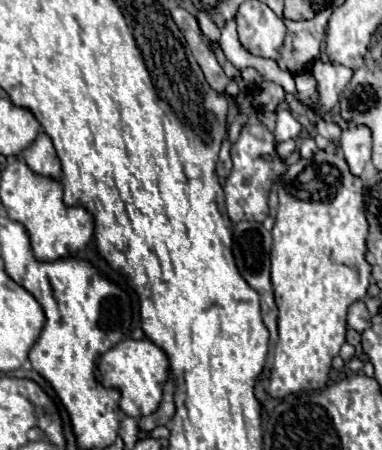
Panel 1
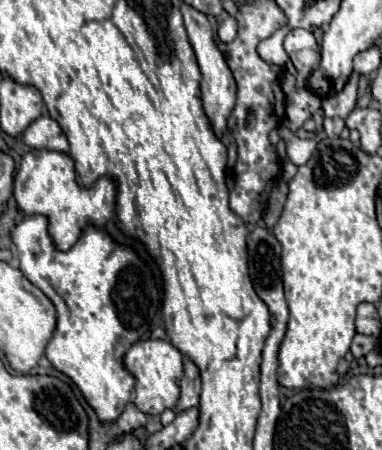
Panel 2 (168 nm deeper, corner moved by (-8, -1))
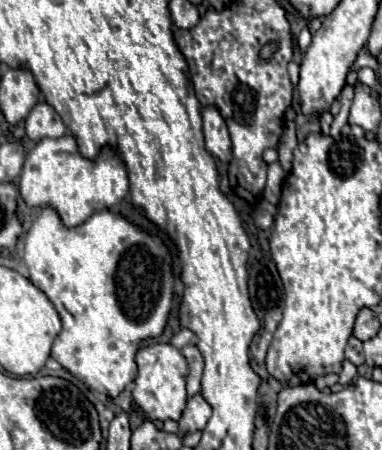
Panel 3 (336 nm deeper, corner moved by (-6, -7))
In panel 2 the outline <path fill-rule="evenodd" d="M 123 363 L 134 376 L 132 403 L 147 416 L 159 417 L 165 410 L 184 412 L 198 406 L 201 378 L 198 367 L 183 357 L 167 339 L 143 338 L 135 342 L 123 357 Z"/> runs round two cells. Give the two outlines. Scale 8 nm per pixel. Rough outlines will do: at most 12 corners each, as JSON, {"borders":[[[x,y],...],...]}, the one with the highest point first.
{"borders":[[[143,338],[123,357],[132,403],[147,416],[173,410],[185,357]],[[183,361],[180,396],[173,410],[197,407],[201,392],[198,367]]]}

